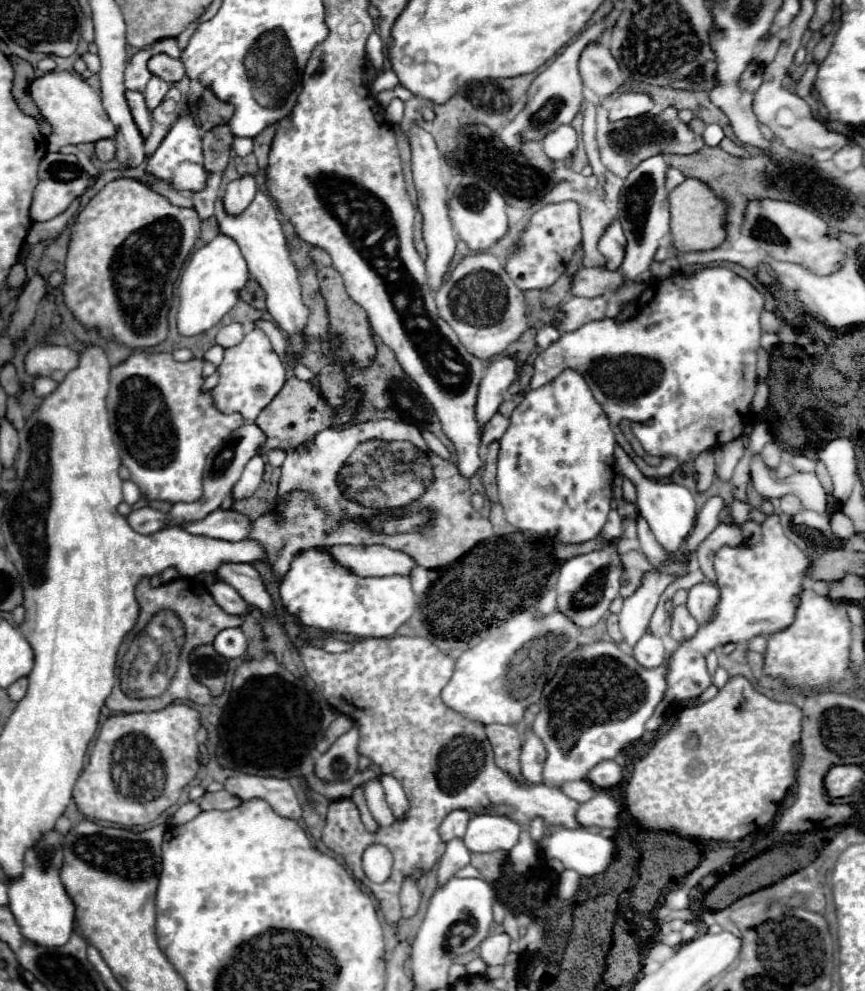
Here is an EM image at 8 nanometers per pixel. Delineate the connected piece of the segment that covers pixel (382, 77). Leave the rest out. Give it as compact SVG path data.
M384 66L384 72L376 76L376 80L374 80L374 84L372 84L372 88L370 88L370 90L372 90L372 94L376 96L378 92L382 92L382 90L390 90L390 88L394 88L396 84L398 84L396 74L392 72L392 68Z

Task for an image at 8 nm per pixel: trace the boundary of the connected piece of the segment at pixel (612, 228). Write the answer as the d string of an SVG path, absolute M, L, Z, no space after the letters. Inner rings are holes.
M618 220L604 230L602 238L598 240L598 250L606 258L608 270L620 268L620 260L624 260L624 232Z

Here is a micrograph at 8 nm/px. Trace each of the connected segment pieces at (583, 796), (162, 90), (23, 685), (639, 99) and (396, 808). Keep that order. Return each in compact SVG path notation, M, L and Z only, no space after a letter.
M574 780L574 782L564 782L560 786L560 790L570 796L572 800L576 802L584 802L584 800L590 800L594 794L596 794L596 788L588 782L588 780Z
M152 76L148 86L146 86L146 92L144 92L144 98L146 98L146 104L148 108L156 108L156 104L160 104L160 100L166 96L166 92L170 90L170 82L164 82L162 78L158 76Z
M20 678L20 680L16 680L16 682L8 688L8 696L10 696L14 702L18 702L18 700L24 698L26 688L28 688L28 680L26 680L26 678Z
M628 90L628 92L622 92L612 108L610 108L610 120L622 120L622 118L636 118L636 116L642 116L642 114L648 114L652 110L654 102L648 94L642 94L642 92L634 92L634 90Z
M382 776L380 782L382 782L382 786L384 786L386 802L388 802L388 806L392 808L394 816L396 816L396 818L402 818L402 816L406 814L406 810L408 810L408 800L406 800L406 794L404 794L400 782L398 782L396 778L392 778L392 776Z

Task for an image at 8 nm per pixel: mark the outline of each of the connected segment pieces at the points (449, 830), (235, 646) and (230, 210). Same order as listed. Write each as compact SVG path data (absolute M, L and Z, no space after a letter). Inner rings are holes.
M454 810L454 812L450 812L450 814L444 818L444 822L440 824L440 830L438 830L442 842L450 842L450 840L454 840L454 838L462 838L462 836L464 836L464 828L466 828L466 824L468 824L470 818L472 818L472 814L464 812L464 810Z
M224 628L216 634L214 648L216 648L216 652L220 652L228 660L242 658L242 656L246 656L248 640L240 628Z
M242 176L240 180L234 180L228 184L226 194L224 194L224 210L230 216L242 214L248 204L252 202L256 194L256 182L252 176Z

